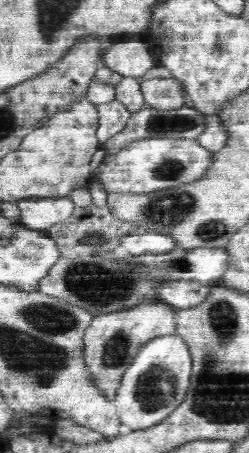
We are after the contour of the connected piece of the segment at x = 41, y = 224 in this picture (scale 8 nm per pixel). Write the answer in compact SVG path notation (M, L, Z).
M40 197L16 202L21 210L18 217L26 228L45 232L54 224L64 222L74 214L75 202L69 197Z

